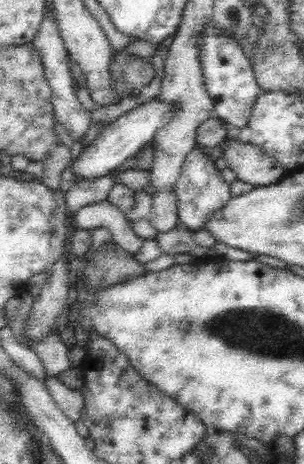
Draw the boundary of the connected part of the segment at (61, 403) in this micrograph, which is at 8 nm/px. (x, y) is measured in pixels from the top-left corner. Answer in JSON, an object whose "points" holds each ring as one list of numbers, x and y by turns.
{"points":[[45,377,45,388,49,390,57,407,72,422,80,421,80,415,84,408,84,397,79,389,65,386,56,377]]}

